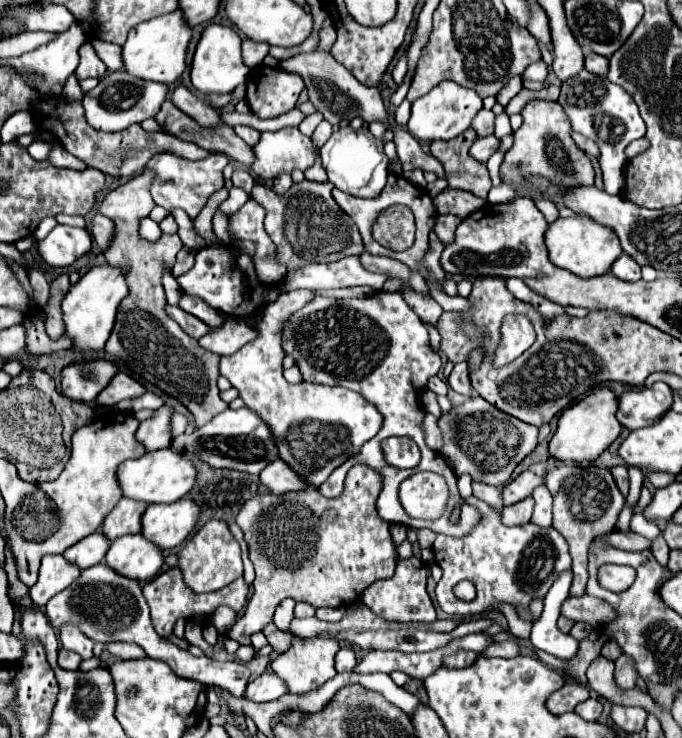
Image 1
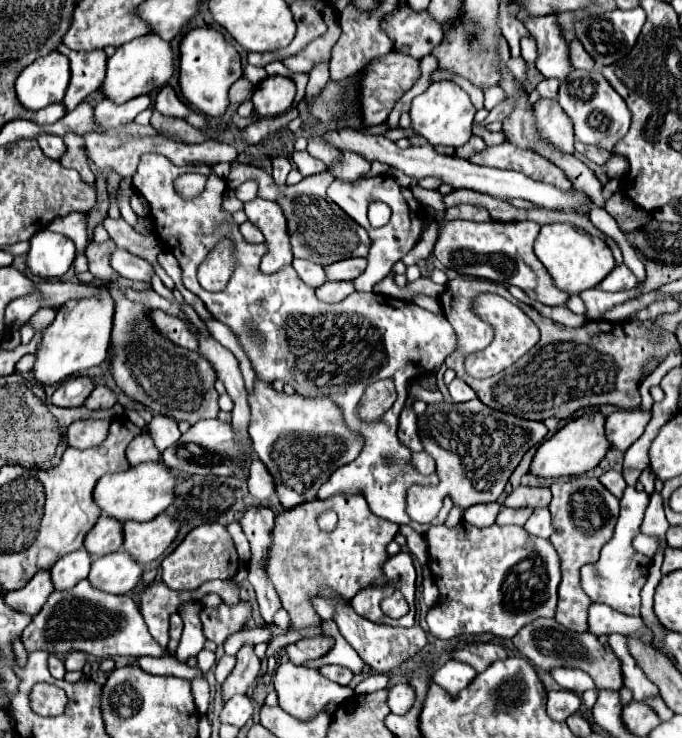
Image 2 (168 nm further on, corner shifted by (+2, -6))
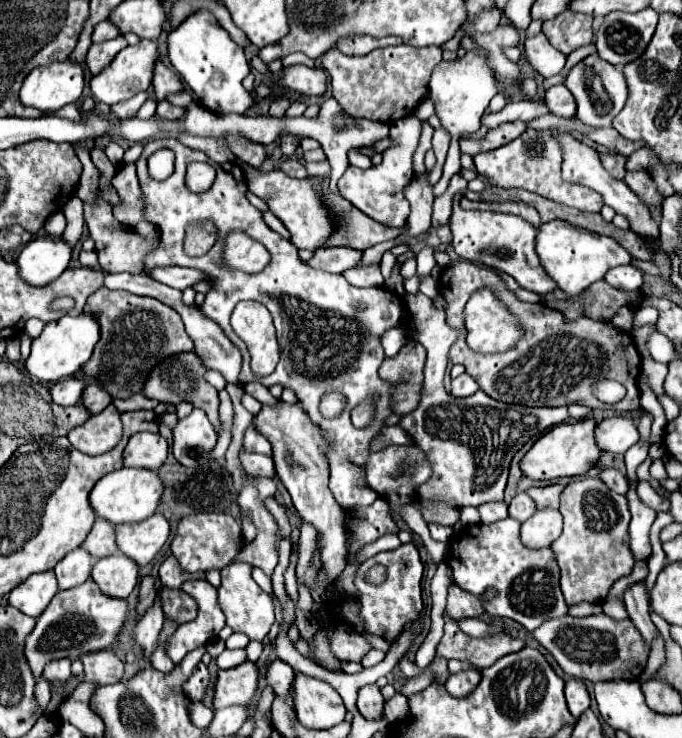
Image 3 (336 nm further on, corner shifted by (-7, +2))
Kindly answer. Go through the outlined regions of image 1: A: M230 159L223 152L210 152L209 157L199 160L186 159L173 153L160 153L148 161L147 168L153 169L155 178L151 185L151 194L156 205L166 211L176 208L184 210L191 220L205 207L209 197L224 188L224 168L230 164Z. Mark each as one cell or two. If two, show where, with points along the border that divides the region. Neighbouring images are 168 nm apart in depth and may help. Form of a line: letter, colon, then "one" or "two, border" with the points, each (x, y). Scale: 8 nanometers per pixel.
A: one

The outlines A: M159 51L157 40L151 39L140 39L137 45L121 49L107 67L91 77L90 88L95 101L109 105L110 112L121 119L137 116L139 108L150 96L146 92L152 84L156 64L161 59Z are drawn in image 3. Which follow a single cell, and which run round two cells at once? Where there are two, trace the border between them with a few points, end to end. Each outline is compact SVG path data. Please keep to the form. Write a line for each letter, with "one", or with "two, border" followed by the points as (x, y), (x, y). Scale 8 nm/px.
A: two, border (145, 92), (140, 91), (132, 97), (115, 102), (110, 106)

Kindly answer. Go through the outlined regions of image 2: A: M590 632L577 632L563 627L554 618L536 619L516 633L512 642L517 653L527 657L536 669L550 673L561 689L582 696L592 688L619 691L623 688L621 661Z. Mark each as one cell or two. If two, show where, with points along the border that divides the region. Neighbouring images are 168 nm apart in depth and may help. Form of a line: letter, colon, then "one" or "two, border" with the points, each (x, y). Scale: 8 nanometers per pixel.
A: two, border (551, 673), (555, 667), (580, 668), (591, 678), (595, 687)

